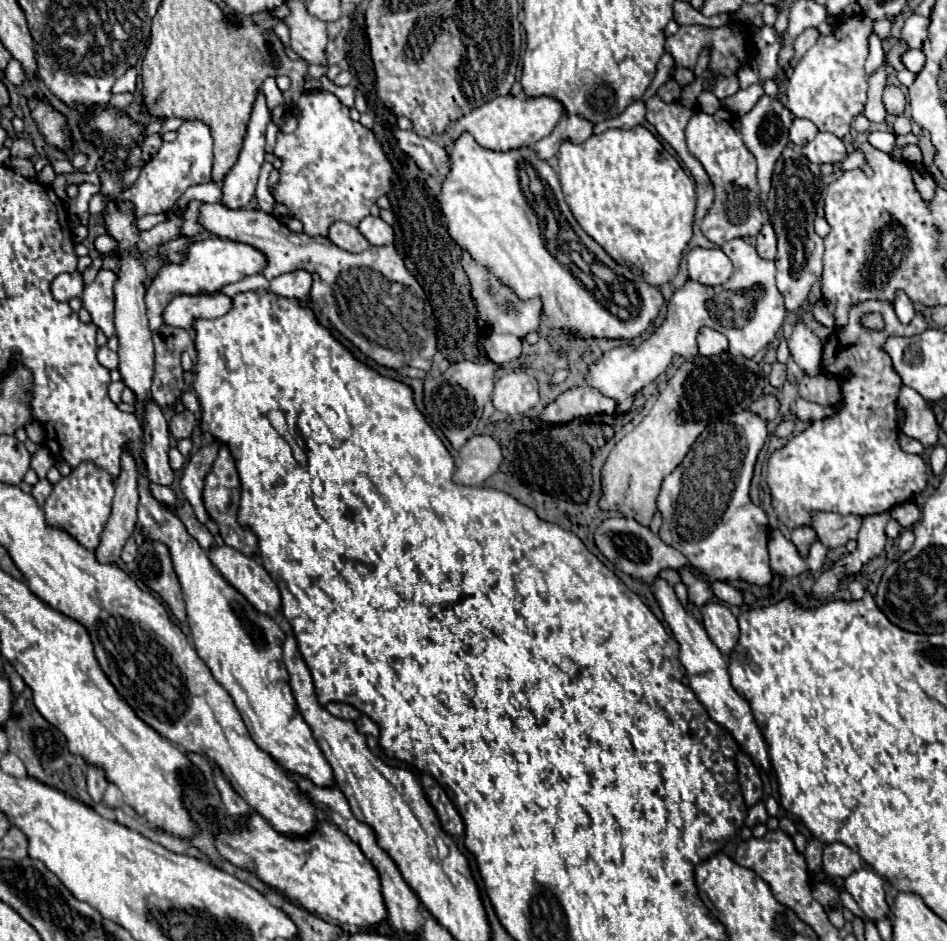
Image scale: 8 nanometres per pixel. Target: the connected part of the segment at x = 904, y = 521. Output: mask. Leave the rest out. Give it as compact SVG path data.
M913 501L896 506L891 511L891 519L898 520L904 528L911 528L921 516L920 509Z

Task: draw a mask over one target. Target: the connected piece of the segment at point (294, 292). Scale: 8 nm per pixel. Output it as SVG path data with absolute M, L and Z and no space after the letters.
M296 270L290 274L282 274L270 282L270 292L284 298L308 298L312 286L312 276L306 270Z

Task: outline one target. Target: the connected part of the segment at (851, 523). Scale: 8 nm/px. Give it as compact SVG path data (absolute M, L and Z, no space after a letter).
M818 512L814 514L814 530L824 546L836 548L844 546L848 540L856 540L858 530L862 526L862 516L842 516L832 512Z

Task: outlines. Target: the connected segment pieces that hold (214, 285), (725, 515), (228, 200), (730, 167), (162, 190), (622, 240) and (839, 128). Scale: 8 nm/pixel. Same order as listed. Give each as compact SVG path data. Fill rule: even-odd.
M210 236L206 240L196 240L196 242L188 244L184 250L184 260L180 264L164 262L160 266L160 270L156 272L156 276L150 280L150 286L146 288L144 302L148 308L150 330L158 330L164 324L162 312L170 304L172 298L182 296L182 294L186 294L186 296L212 294L216 290L222 290L226 284L242 280L244 276L262 272L264 264L266 264L266 256L260 250L256 250L248 244L226 240L226 238Z
M750 410L730 414L726 420L730 424L716 420L706 426L706 430L692 444L686 458L678 464L678 468L664 478L660 494L656 498L658 512L662 514L660 538L668 546L676 548L678 552L682 552L686 556L688 566L680 568L678 574L680 574L680 580L688 588L688 600L692 604L696 604L698 608L702 608L706 602L710 602L714 598L710 582L744 580L744 582L750 582L756 586L766 586L772 580L772 572L768 566L768 534L770 534L768 516L760 506L754 506L748 496L756 456L768 436L766 420ZM696 570L700 570L706 576L706 580L698 578L694 574Z
M258 90L256 102L254 102L254 108L252 108L252 116L250 116L250 122L248 122L248 132L246 132L246 138L244 138L244 146L242 146L242 152L240 152L240 158L234 164L234 168L226 174L224 182L222 182L222 198L220 198L220 202L226 208L240 210L240 208L244 208L254 198L260 166L262 166L264 154L266 154L264 152L264 146L266 146L266 126L268 126L270 120L272 120L272 116L270 116L270 110L266 106L264 94Z
M720 108L716 114L696 110L686 126L686 144L690 154L704 166L716 190L714 206L700 224L704 236L718 246L732 238L756 236L768 216L758 206L756 160L748 148L744 148L740 136L740 118L726 108Z
M200 120L184 122L176 130L176 140L162 142L156 158L144 164L138 180L124 192L124 200L132 200L136 204L136 218L146 214L162 214L174 206L174 202L186 192L188 186L210 182L212 172L212 136L210 128Z
M634 126L630 130L606 130L598 136L590 136L582 144L564 142L558 152L558 178L574 218L610 258L634 270L652 286L666 284L678 274L682 250L692 238L696 212L694 180L648 128Z
M842 14L834 20L832 34L820 36L818 42L800 58L800 62L794 66L794 72L788 80L786 89L787 108L796 118L808 118L812 120L820 132L832 132L838 138L844 138L850 132L852 118L856 118L864 110L866 102L866 90L868 90L868 74L864 72L864 62L868 56L868 36L874 30L874 20L866 14Z

